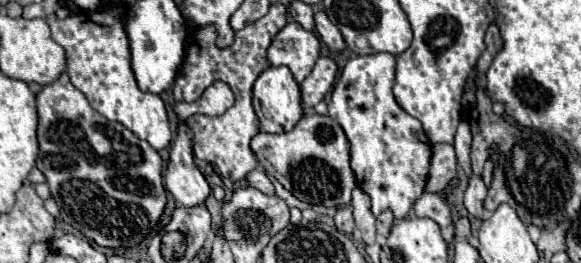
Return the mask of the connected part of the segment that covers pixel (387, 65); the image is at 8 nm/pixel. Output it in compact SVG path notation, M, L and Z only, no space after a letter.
M392 54L356 56L348 60L338 84L334 86L332 98L328 102L328 114L344 128L350 140L352 170L356 174L358 186L370 196L372 214L380 216L384 210L392 210L396 218L404 218L412 210L420 194L424 192L424 184L428 176L428 162L430 162L430 142L422 130L422 124L414 116L406 114L394 100L392 84L394 84L394 56Z

